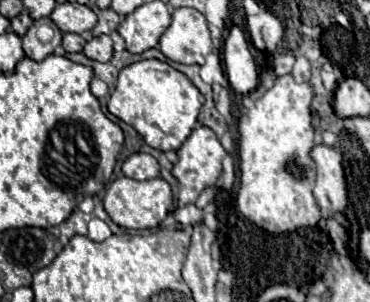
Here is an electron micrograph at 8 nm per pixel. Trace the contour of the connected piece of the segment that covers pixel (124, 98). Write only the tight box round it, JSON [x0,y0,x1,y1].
[108,59,204,151]

